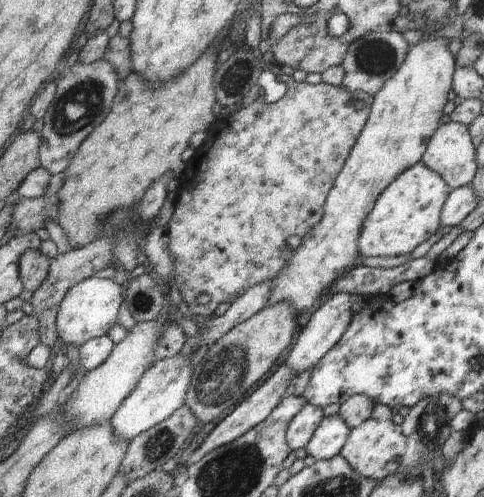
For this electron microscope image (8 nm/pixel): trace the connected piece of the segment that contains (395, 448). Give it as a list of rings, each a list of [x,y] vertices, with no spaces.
[[[367,419],[359,426],[353,427],[346,436],[345,444],[339,450],[339,456],[355,469],[363,478],[372,481],[383,480],[385,476],[398,472],[398,460],[405,452],[405,437],[401,427],[392,421]]]

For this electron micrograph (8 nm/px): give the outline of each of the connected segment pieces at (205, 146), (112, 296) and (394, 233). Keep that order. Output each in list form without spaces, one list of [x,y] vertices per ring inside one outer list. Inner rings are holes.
[[[275,75],[277,82],[282,82],[286,86],[286,92],[273,103],[265,103],[263,101],[262,93],[257,94],[257,98],[246,106],[241,106],[239,110],[235,110],[227,117],[222,119],[215,118],[214,124],[211,128],[207,128],[203,142],[194,150],[193,164],[191,170],[195,170],[195,188],[191,191],[177,190],[176,205],[172,217],[167,222],[169,235],[169,248],[173,253],[173,260],[175,261],[174,280],[177,283],[178,290],[184,298],[184,302],[188,305],[189,312],[193,315],[209,317],[213,315],[213,310],[219,304],[229,304],[247,292],[249,288],[263,284],[273,279],[283,268],[285,260],[282,259],[281,253],[284,250],[290,250],[287,246],[286,240],[290,236],[297,236],[301,238],[305,232],[312,228],[314,224],[319,222],[321,214],[323,214],[323,204],[327,192],[331,188],[333,181],[341,168],[345,159],[347,158],[355,139],[359,136],[367,115],[372,104],[372,95],[363,92],[349,92],[341,86],[333,86],[325,83],[309,84],[305,82],[295,82],[289,75]],[[355,102],[361,102],[361,108],[353,108]]]
[[[91,277],[76,284],[61,303],[57,336],[63,345],[72,344],[80,349],[85,342],[109,334],[109,330],[118,323],[119,311],[124,301],[123,286],[113,279]]]
[[[421,162],[400,172],[399,176],[380,192],[371,212],[363,220],[357,239],[358,254],[393,258],[410,253],[439,228],[441,207],[448,194],[447,184]]]

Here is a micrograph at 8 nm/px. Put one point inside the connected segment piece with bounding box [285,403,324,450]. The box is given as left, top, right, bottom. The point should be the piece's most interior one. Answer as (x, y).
(299, 430)

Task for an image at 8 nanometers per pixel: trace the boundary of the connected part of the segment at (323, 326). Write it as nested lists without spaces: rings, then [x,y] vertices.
[[[345,292],[333,294],[331,298],[323,302],[323,304],[311,314],[304,327],[296,331],[296,335],[293,337],[291,343],[291,349],[284,362],[285,366],[287,366],[293,374],[301,374],[301,372],[313,368],[313,366],[327,354],[327,351],[337,344],[337,341],[341,338],[349,324],[353,313],[351,311],[351,304],[356,297],[357,294],[345,294]]]

